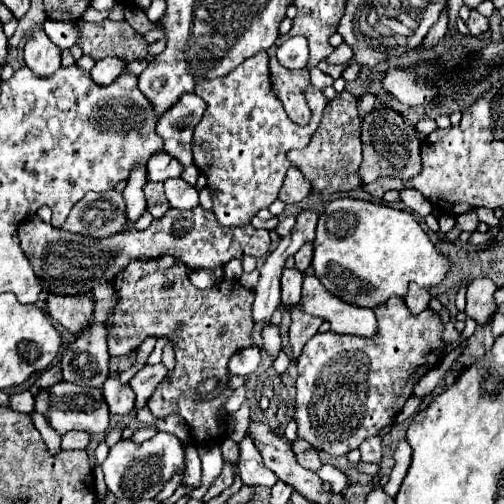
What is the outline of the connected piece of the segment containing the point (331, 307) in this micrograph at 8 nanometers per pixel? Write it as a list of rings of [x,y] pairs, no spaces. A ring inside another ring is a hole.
[[[315,275],[303,279],[303,291],[297,305],[305,313],[325,319],[333,333],[349,333],[361,337],[373,337],[377,333],[375,313],[367,307],[353,307],[333,293],[329,293]]]

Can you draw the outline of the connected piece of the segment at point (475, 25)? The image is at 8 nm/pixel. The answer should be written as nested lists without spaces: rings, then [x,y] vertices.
[[[473,11],[473,13],[469,15],[469,19],[467,19],[467,27],[469,27],[469,33],[471,33],[471,35],[481,35],[481,33],[485,33],[485,31],[489,29],[489,21],[487,21],[487,17],[483,17],[481,13]]]

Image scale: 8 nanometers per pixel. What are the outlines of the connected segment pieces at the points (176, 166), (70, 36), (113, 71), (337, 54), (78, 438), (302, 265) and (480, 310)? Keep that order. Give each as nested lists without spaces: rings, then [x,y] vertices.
[[[167,151],[153,153],[147,161],[147,177],[149,181],[167,181],[171,177],[181,177],[183,163],[171,157]]]
[[[47,19],[45,23],[43,23],[43,29],[45,29],[45,33],[47,33],[47,37],[61,49],[61,51],[65,51],[65,49],[69,49],[71,45],[75,45],[75,39],[77,39],[77,29],[73,27],[73,25],[63,25],[63,23],[57,23],[57,21],[51,21],[51,19]]]
[[[107,57],[107,59],[101,59],[95,63],[95,67],[91,69],[91,79],[97,83],[97,85],[109,85],[113,83],[121,71],[125,67],[125,61],[123,59],[113,59],[113,57]]]
[[[341,43],[329,57],[327,57],[327,63],[329,65],[343,65],[343,63],[349,63],[353,59],[353,49],[347,45],[347,43]]]
[[[69,431],[69,435],[61,435],[61,447],[63,449],[85,449],[89,443],[89,435],[87,433],[79,433],[79,431]]]
[[[305,243],[305,247],[301,247],[301,251],[297,251],[295,255],[295,267],[299,271],[305,271],[311,265],[311,257],[313,257],[313,243]]]
[[[479,277],[469,283],[465,313],[469,317],[473,317],[477,323],[485,323],[495,313],[495,309],[497,309],[495,301],[493,301],[495,289],[497,287],[489,277]]]

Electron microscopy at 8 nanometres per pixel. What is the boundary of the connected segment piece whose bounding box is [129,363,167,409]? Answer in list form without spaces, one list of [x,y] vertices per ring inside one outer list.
[[[163,363],[157,365],[145,365],[131,381],[131,389],[135,391],[137,399],[135,399],[135,409],[141,409],[147,405],[147,399],[151,397],[151,393],[155,391],[157,383],[167,375],[167,367]]]

